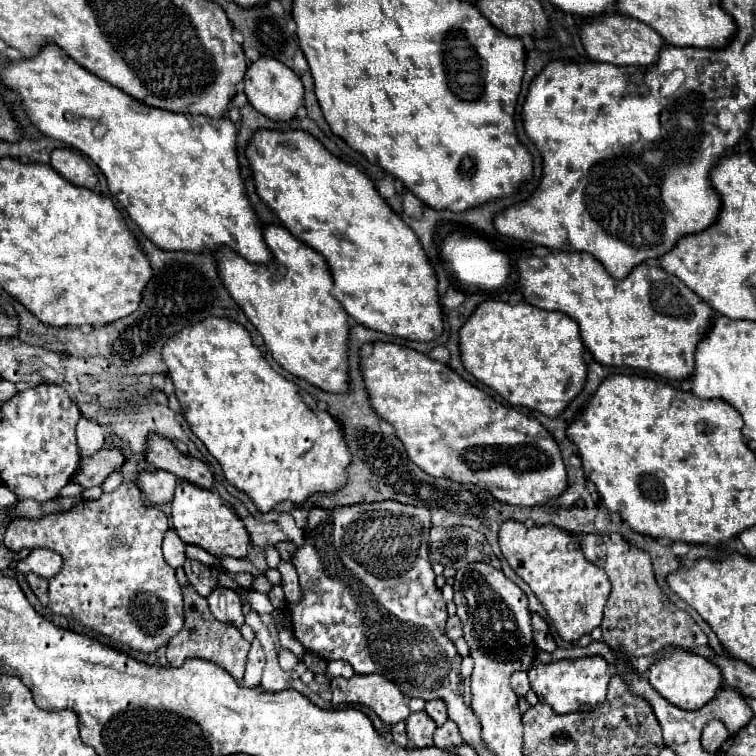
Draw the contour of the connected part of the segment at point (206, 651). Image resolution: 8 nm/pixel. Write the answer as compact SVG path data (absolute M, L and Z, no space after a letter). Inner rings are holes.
M186 586L182 592L184 592L184 630L168 642L168 650L166 650L168 662L172 666L180 666L184 664L186 658L204 658L204 660L216 662L240 682L244 676L246 654L248 654L250 644L242 638L238 628L214 620L214 616L208 610L208 602L200 598L192 586Z

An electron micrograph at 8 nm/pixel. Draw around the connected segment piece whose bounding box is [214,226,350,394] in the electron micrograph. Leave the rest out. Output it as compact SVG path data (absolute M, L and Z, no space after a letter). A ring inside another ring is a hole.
M268 226L264 230L264 240L274 254L274 262L266 266L250 264L228 248L214 252L226 290L262 334L272 358L286 372L324 392L348 392L350 318L332 296L334 280L328 262L316 250L294 238L286 228Z

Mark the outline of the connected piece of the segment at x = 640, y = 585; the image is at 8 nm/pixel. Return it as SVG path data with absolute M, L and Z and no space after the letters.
M596 534L578 536L578 540L584 550L584 556L598 568L604 568L604 572L612 584L612 594L604 606L604 618L600 624L602 634L604 634L602 640L612 650L624 652L626 656L628 654L630 656L650 656L668 644L674 644L680 648L708 644L706 634L694 622L694 618L688 612L676 608L668 600L668 596L660 590L660 586L654 580L654 572L652 572L648 554L634 548L620 534L608 534L608 538L604 538L608 542L604 542Z

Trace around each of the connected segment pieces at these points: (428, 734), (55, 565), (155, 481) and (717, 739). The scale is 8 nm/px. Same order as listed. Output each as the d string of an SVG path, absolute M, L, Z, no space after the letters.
M426 712L410 714L410 718L406 720L408 740L410 740L410 746L414 746L414 748L432 746L434 730L436 730L436 724L434 724L434 720Z
M34 548L30 550L30 554L22 560L16 562L16 570L22 574L34 572L42 578L52 578L60 572L62 568L62 558L58 556L58 552L52 552L50 548Z
M156 470L156 472L142 472L140 478L136 480L138 488L146 494L146 498L156 504L156 506L164 506L168 502L172 502L174 496L174 488L176 488L178 478L172 472L164 472L164 470Z
M710 720L710 722L704 726L704 730L702 730L702 748L704 748L706 752L714 754L728 736L730 736L730 734L728 734L726 726L724 726L720 720Z

